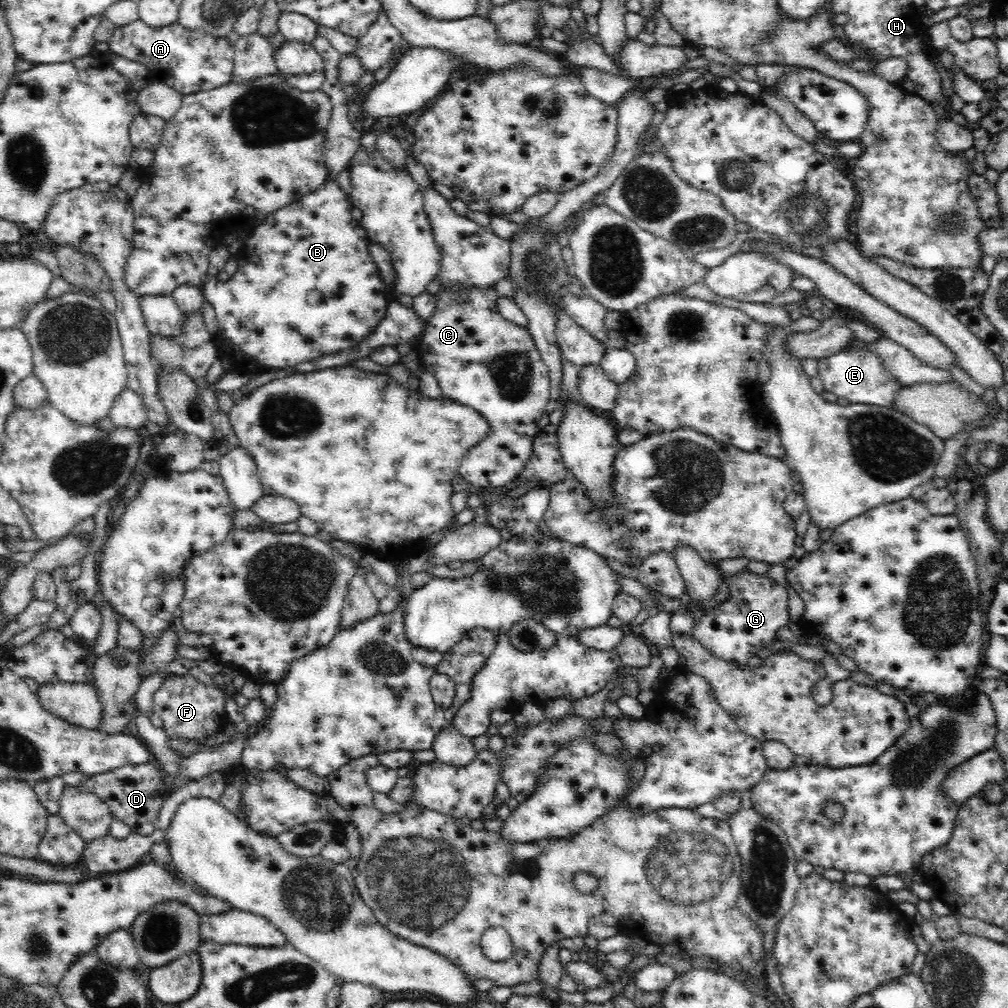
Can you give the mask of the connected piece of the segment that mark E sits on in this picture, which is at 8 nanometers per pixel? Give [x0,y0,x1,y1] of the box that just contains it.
[817,349,902,407]

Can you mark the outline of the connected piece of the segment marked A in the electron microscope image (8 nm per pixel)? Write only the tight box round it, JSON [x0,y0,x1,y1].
[108,20,233,95]

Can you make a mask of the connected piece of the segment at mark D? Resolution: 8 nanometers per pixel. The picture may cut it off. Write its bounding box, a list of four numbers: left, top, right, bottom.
[75,760,167,836]

